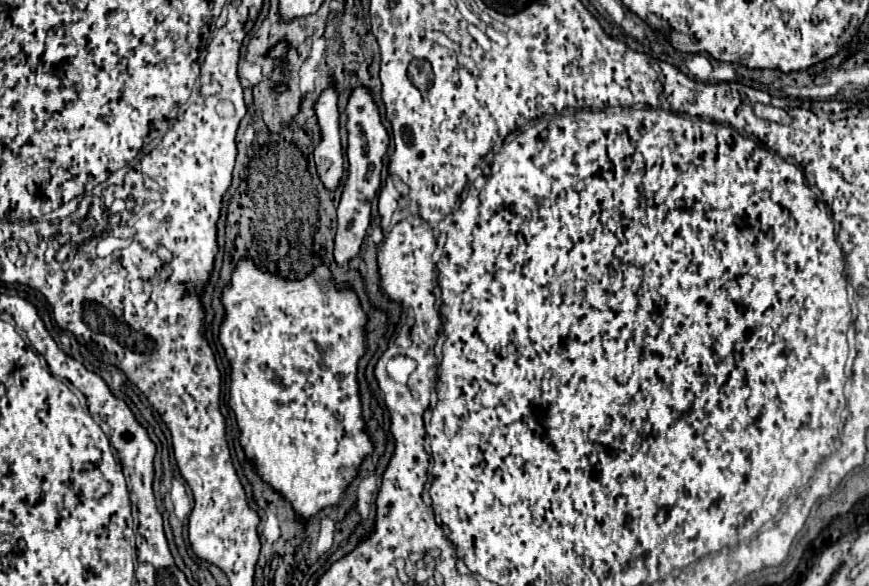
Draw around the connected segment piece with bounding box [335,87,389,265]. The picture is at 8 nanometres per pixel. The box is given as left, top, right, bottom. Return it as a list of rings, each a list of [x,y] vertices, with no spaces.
[[[355,87],[347,103],[347,181],[343,183],[341,201],[337,207],[337,235],[335,235],[335,261],[345,265],[351,257],[359,253],[359,247],[365,239],[369,221],[371,221],[371,201],[375,199],[381,187],[381,169],[383,157],[389,149],[389,135],[381,123],[379,107],[375,105],[371,91],[367,87]]]

